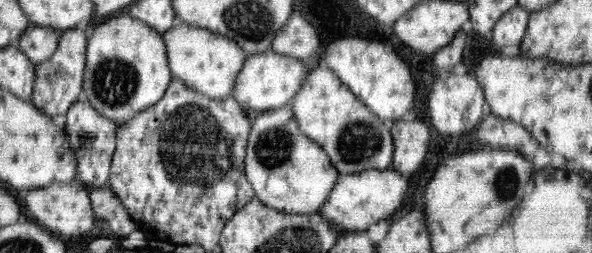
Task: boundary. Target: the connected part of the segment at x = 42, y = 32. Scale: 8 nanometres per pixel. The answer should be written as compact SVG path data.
M30 23L16 47L19 47L34 65L38 65L57 50L57 44L59 44L58 30Z

